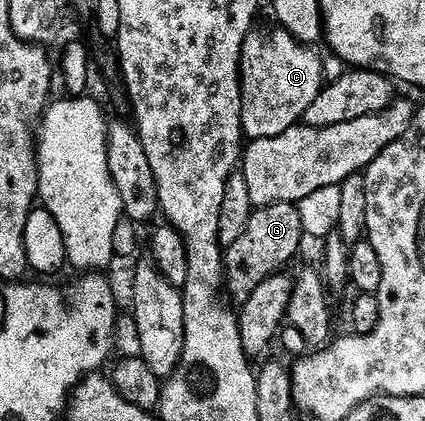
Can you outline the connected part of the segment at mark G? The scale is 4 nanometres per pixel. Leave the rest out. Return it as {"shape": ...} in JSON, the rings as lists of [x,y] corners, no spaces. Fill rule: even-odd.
{"shape":[[[282,202],[254,209],[244,235],[224,251],[226,293],[231,294],[236,303],[246,302],[259,284],[286,267],[284,265],[298,252],[302,240],[305,240],[305,233],[294,203]]]}

